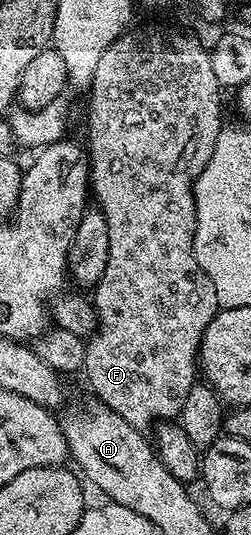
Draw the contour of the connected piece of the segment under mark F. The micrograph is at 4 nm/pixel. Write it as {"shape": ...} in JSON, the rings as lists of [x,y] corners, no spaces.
{"shape":[[[144,27],[141,31],[125,30],[102,53],[98,65],[94,69],[88,95],[88,143],[86,154],[90,164],[90,187],[100,198],[98,209],[106,217],[106,225],[110,225],[110,257],[106,257],[106,273],[96,282],[94,288],[94,306],[99,323],[98,330],[87,340],[84,348],[84,365],[82,375],[88,378],[92,386],[91,394],[105,403],[122,421],[130,421],[130,425],[141,429],[151,428],[165,421],[172,421],[179,416],[182,405],[186,405],[186,397],[190,397],[190,389],[198,381],[198,356],[200,342],[206,333],[206,325],[221,310],[218,293],[214,293],[214,284],[210,277],[202,273],[192,248],[192,232],[196,230],[196,202],[194,187],[196,178],[206,169],[210,157],[214,153],[216,138],[222,126],[220,120],[220,94],[222,88],[218,77],[214,77],[214,69],[210,66],[209,48],[203,47],[192,35],[184,31],[175,31],[172,27]]]}

